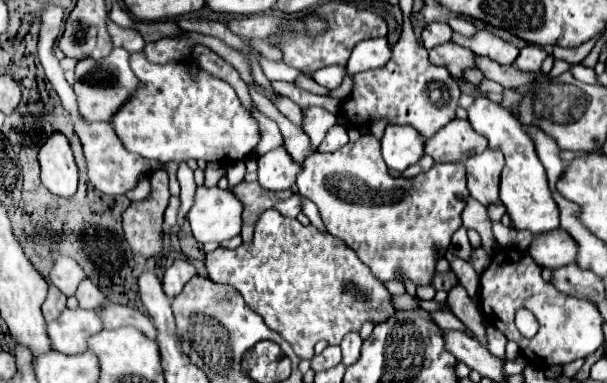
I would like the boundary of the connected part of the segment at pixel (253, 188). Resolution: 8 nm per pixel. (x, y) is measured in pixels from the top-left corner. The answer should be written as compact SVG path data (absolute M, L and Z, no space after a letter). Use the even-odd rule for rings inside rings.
M240 182L238 186L230 188L230 192L234 192L234 196L244 204L244 212L242 212L242 240L248 242L252 240L252 232L254 232L254 224L258 220L258 216L262 214L262 196L264 196L264 210L272 208L278 200L284 200L288 196L292 196L290 190L284 192L268 192L262 190L258 182ZM278 196L278 198L276 198Z

